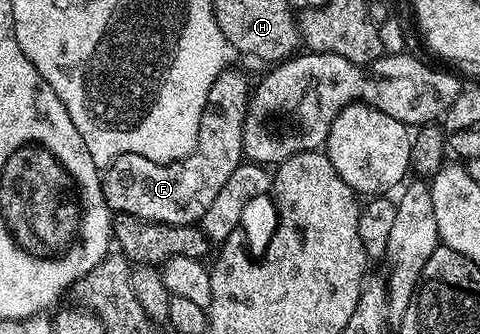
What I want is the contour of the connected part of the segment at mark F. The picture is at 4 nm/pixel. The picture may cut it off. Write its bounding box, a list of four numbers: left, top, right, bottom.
[101,66,251,226]

